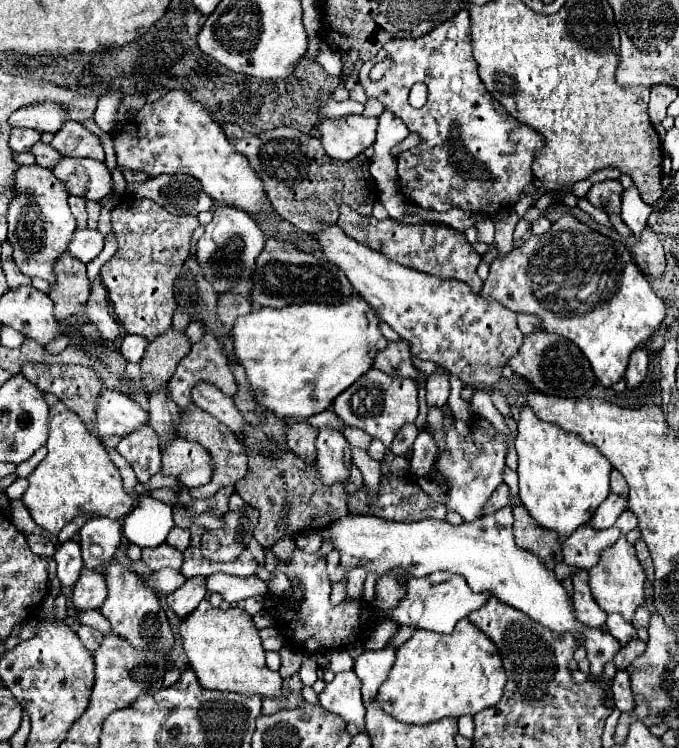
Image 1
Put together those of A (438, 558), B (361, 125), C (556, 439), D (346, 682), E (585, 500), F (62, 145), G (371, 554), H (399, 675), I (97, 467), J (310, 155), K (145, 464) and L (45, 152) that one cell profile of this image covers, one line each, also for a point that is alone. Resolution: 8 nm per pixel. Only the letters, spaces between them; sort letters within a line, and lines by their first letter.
A G
B
C E
D
F
H
I
J
K
L

